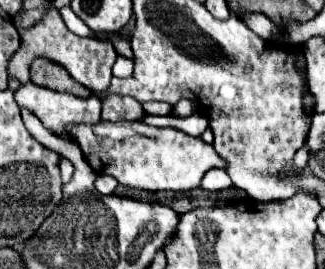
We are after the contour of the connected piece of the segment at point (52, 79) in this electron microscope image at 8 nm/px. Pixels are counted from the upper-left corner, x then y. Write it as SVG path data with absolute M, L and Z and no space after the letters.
M32 66L32 68L34 68L34 74L38 72L36 84L40 84L44 88L50 88L56 92L68 92L78 98L88 98L92 94L88 88L84 88L82 84L72 80L72 76L62 66L46 66L46 68Z

